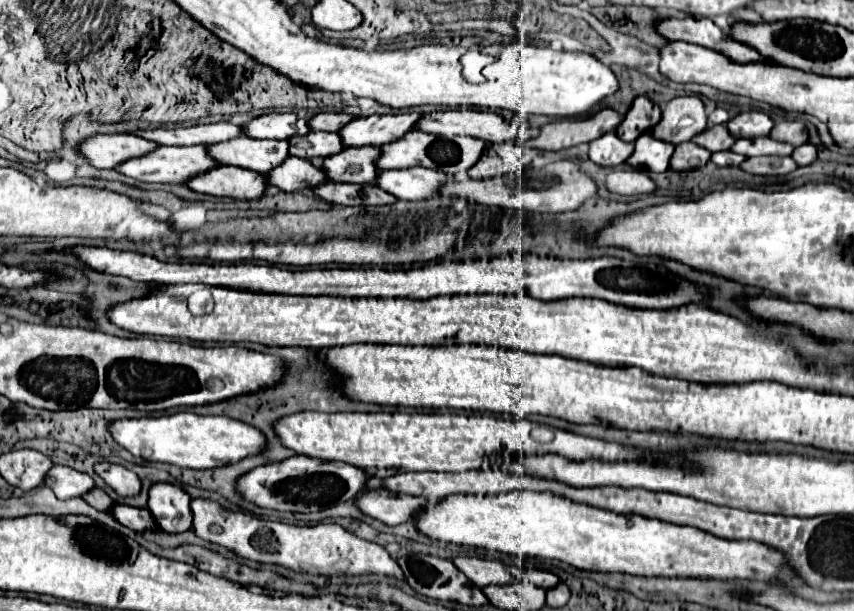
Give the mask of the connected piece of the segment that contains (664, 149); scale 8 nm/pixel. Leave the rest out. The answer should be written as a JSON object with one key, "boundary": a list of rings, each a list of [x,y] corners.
{"boundary":[[[650,133],[640,135],[640,139],[634,141],[636,149],[626,161],[634,169],[646,169],[646,171],[656,171],[662,173],[670,165],[670,157],[674,153],[672,143],[660,143],[658,139],[652,139]]]}

